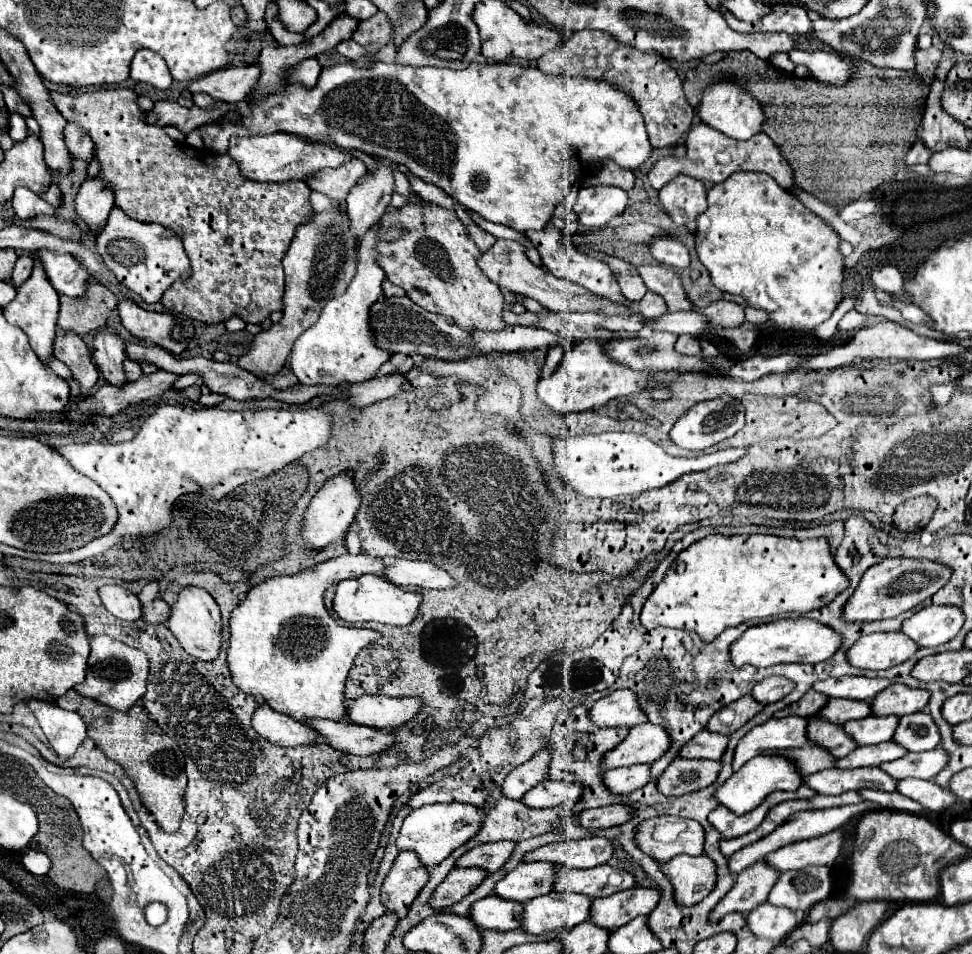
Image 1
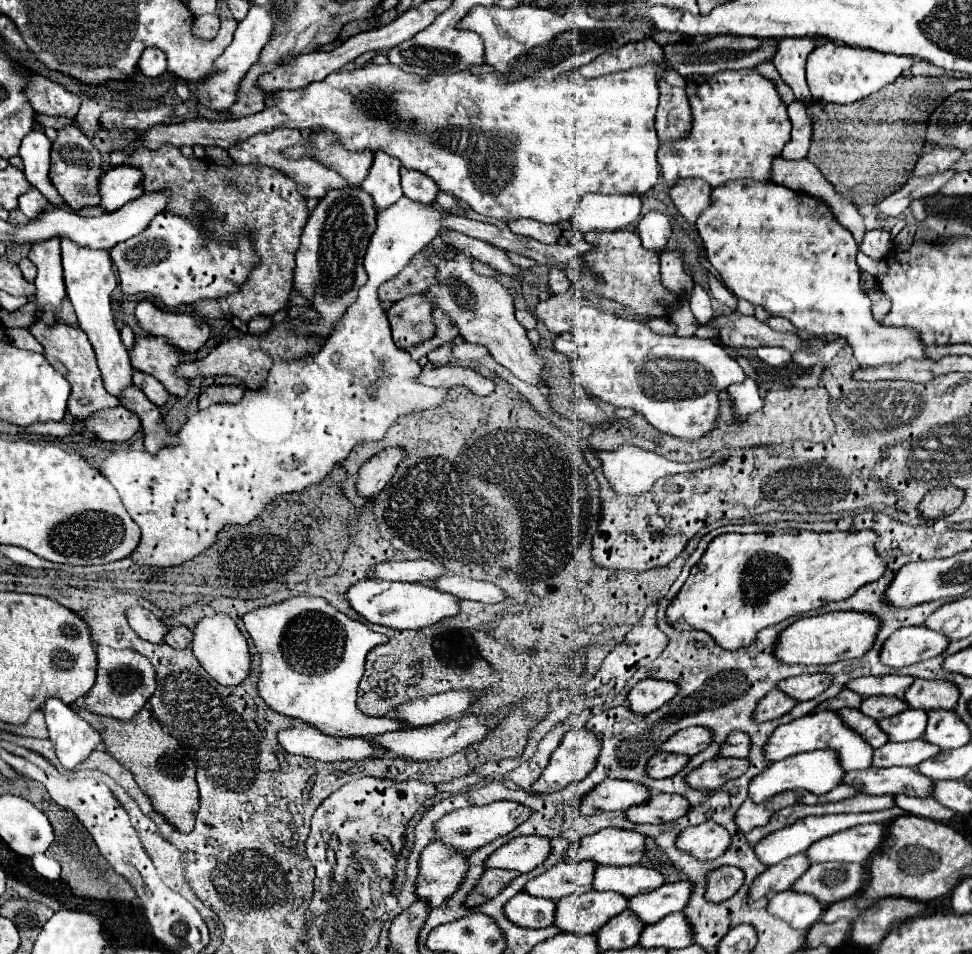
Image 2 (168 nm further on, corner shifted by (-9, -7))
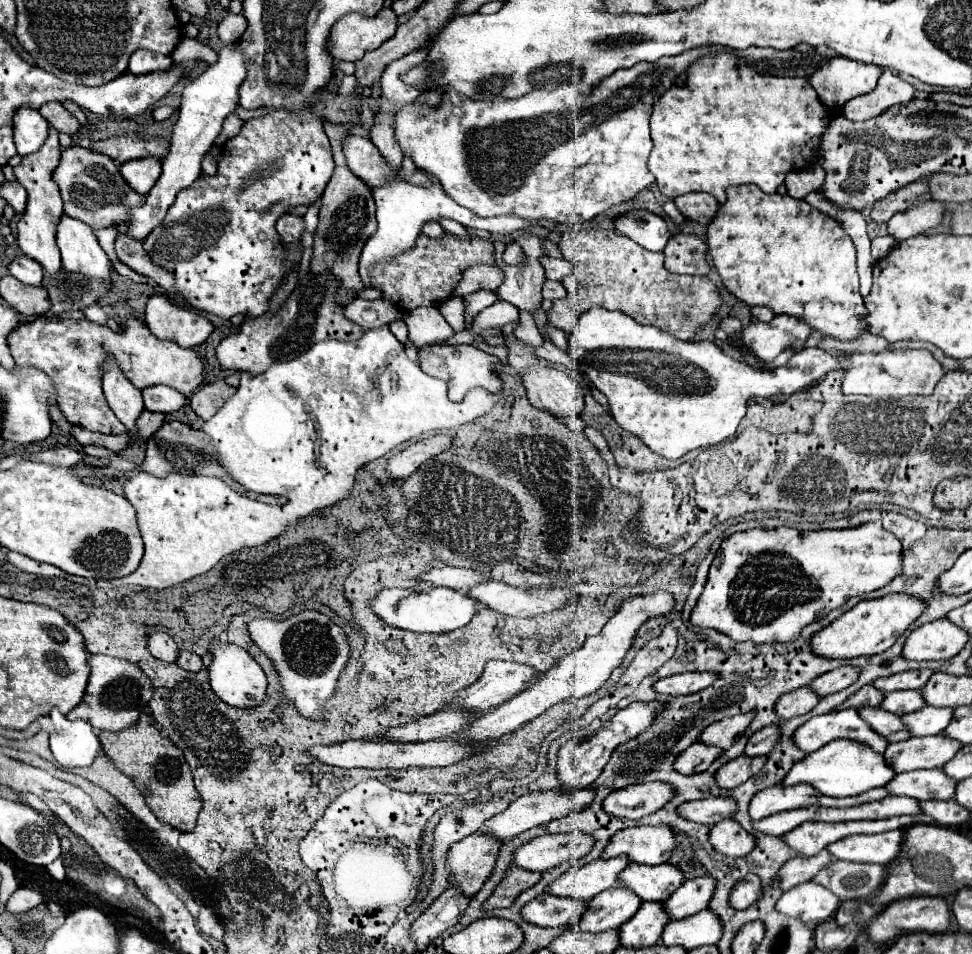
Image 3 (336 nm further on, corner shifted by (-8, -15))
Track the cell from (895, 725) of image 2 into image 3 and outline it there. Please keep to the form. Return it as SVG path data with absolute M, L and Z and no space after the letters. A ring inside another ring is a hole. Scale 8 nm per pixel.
M924 706L922 710L904 714L902 720L912 728L912 736L934 736L942 734L944 728L950 724L954 710L952 708L934 708Z

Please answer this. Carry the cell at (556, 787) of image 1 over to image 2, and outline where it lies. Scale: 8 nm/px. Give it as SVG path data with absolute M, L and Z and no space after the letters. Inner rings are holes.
M603 780L579 800L579 810L581 814L597 814L605 810L623 812L633 804L641 804L647 796L649 792L637 782Z

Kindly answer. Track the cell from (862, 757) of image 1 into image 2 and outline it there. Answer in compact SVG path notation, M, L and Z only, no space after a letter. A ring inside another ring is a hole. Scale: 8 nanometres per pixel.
M917 738L905 744L891 744L877 748L873 752L873 768L891 768L891 766L917 766L919 762L935 756L939 748L933 748L931 744L925 744L925 740Z

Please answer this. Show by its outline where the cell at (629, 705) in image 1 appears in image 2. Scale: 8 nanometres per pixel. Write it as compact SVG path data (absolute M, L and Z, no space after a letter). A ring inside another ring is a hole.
M643 680L633 686L625 706L637 716L647 716L649 712L655 712L663 704L667 704L675 696L675 692L677 692L677 686L673 682Z

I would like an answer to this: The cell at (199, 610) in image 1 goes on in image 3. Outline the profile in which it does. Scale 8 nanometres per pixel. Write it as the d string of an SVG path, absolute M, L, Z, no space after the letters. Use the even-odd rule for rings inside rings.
M212 640L212 664L208 666L210 686L216 696L234 708L256 708L266 700L266 674L250 654L230 642Z

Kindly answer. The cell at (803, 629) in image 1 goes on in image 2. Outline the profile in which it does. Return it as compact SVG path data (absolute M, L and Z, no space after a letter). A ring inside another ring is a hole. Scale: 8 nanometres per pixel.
M833 612L813 618L801 618L787 626L773 648L773 656L783 664L833 664L841 660L853 660L863 656L873 646L879 620L859 612Z

